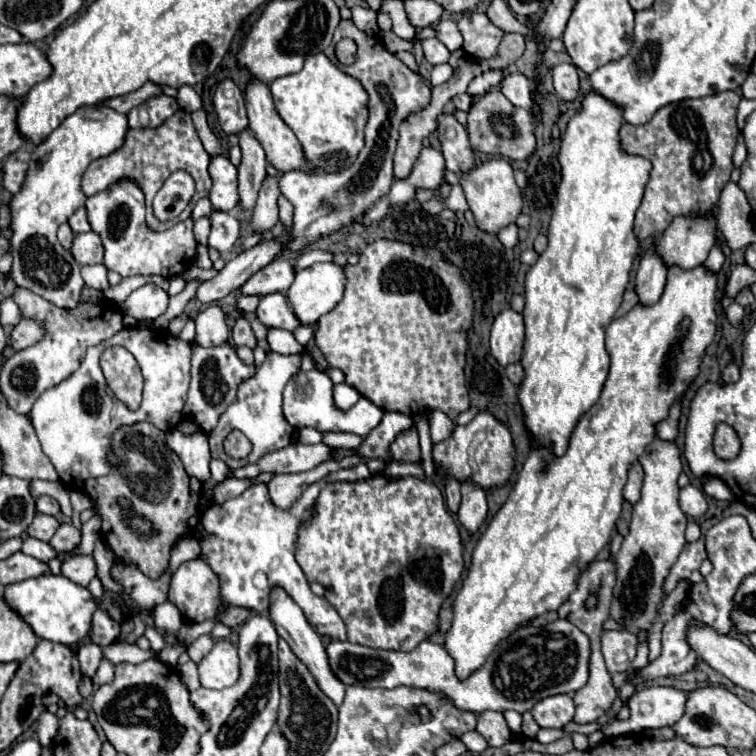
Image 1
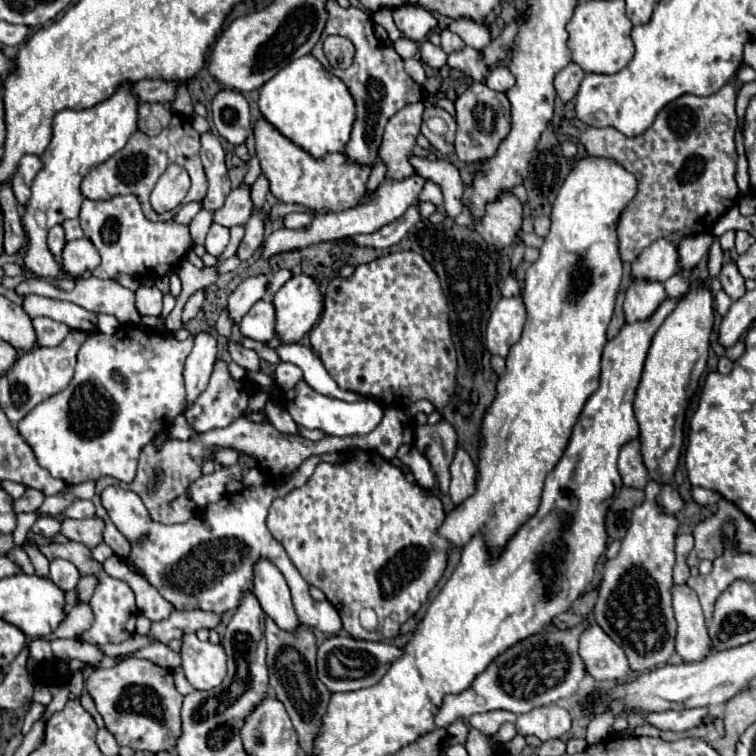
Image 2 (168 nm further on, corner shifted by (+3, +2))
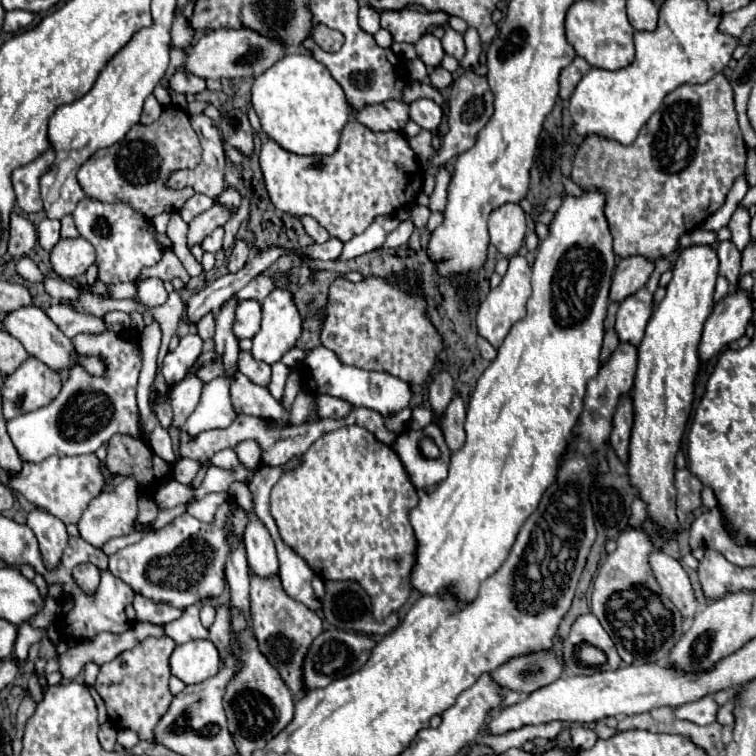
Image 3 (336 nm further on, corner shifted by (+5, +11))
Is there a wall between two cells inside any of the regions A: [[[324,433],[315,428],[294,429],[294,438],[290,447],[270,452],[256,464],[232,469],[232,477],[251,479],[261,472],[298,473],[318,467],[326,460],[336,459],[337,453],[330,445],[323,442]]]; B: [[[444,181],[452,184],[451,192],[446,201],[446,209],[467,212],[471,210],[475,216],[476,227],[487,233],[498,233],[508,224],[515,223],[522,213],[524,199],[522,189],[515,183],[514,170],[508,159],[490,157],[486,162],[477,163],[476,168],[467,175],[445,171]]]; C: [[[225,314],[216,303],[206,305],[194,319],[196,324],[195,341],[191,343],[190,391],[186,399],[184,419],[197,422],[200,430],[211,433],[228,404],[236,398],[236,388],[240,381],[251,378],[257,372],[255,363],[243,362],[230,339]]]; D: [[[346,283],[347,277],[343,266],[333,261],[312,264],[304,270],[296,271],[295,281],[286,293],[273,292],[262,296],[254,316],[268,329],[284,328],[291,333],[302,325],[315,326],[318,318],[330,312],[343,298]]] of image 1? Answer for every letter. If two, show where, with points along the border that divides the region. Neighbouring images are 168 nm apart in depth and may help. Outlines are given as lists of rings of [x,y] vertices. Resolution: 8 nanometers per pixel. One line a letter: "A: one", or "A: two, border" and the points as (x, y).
A: two, border (322, 441), (316, 443), (293, 442)
B: two, border (452, 185), (458, 183), (462, 187), (470, 209)
C: two, border (193, 341), (203, 346), (230, 341)
D: two, border (286, 293), (285, 295), (292, 311), (302, 324)

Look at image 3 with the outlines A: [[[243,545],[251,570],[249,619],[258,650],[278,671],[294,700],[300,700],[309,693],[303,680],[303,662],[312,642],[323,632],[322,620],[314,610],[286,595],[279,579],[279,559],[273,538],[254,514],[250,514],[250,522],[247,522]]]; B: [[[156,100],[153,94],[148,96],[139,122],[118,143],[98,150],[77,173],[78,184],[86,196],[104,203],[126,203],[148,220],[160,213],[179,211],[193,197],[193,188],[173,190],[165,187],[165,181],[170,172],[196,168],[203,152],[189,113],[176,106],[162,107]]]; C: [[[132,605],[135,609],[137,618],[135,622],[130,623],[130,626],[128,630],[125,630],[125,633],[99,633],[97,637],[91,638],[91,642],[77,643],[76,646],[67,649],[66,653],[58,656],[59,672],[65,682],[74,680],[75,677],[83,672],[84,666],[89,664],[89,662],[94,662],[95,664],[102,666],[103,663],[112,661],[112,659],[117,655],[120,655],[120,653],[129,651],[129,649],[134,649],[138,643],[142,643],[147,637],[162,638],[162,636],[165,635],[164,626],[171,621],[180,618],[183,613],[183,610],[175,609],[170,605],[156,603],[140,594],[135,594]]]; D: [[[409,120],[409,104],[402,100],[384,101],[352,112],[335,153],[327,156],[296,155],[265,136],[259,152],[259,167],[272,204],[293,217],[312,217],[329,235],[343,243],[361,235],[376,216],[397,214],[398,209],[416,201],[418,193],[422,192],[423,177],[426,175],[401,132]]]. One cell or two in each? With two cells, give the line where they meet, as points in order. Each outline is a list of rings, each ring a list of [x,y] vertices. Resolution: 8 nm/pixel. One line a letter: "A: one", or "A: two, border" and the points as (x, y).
A: two, border (251, 574), (255, 573), (262, 577), (278, 576)
B: two, border (163, 107), (159, 116), (149, 124), (138, 122)
C: two, border (136, 620), (145, 620), (148, 623), (161, 624), (163, 626)
D: two, border (352, 117), (376, 132), (387, 132), (390, 130), (400, 132)

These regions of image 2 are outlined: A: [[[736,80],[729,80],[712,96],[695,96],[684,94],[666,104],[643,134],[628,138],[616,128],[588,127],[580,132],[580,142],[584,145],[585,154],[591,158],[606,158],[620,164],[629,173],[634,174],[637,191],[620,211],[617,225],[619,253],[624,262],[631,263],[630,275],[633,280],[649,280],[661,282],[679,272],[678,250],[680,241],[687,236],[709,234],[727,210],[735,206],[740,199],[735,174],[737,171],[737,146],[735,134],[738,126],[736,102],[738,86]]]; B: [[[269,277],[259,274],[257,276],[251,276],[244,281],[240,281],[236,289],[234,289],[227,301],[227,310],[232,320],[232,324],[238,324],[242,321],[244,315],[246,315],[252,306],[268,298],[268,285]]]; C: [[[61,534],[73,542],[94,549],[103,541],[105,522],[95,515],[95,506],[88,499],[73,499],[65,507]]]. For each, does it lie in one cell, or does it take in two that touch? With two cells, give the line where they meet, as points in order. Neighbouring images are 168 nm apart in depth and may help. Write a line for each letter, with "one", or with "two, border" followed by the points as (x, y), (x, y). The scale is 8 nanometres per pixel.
A: two, border (676, 247), (667, 239), (656, 239), (631, 263)
B: one
C: two, border (95, 515), (82, 518), (65, 517)

